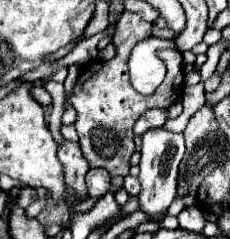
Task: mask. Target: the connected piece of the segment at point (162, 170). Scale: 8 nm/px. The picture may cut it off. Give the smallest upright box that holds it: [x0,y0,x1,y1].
[138,128,184,222]

